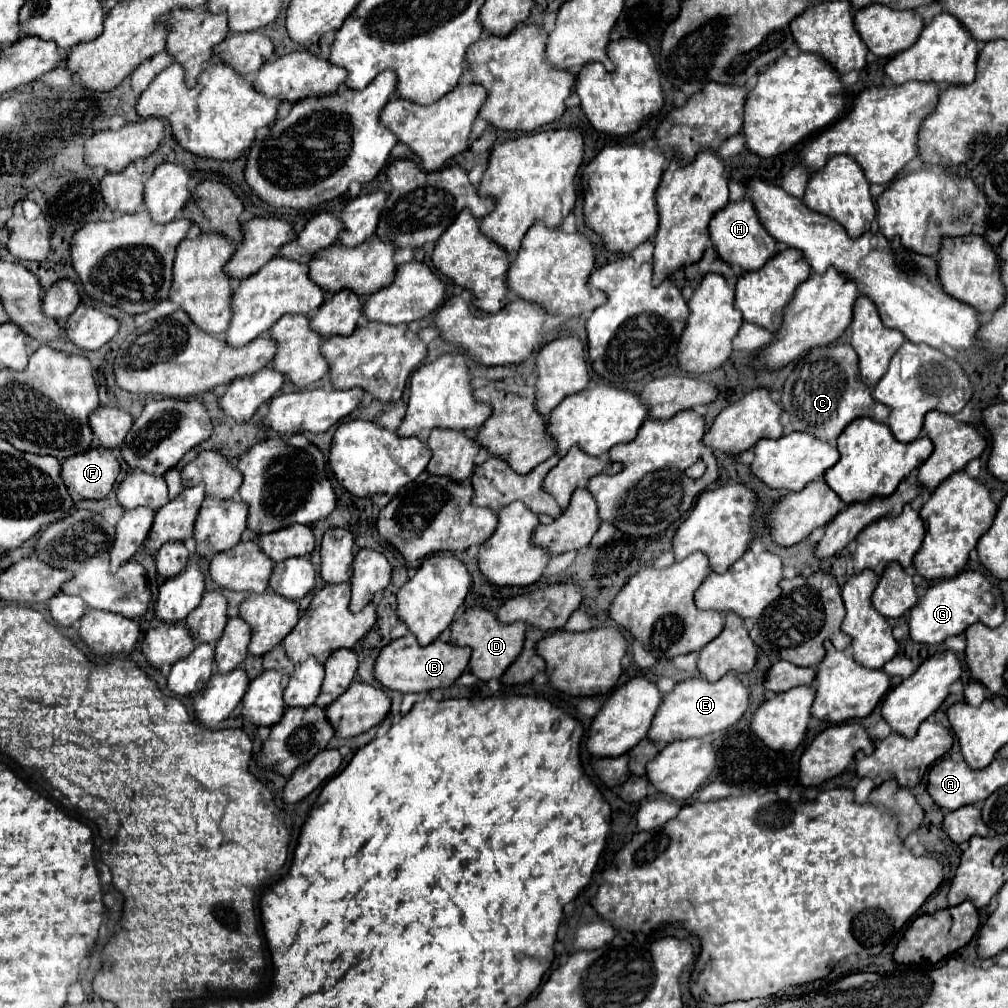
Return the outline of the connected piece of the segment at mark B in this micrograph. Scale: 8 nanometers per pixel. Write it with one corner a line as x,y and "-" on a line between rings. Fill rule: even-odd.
414,634
402,636
392,640
388,646
382,648
376,660
376,678
390,690
400,692
430,692
436,688
452,686
454,680
464,672
470,660
470,648
458,648
450,642
442,642
440,638
434,640
430,646
420,646

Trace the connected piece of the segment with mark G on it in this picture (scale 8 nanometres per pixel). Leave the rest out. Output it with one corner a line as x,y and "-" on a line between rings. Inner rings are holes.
976,570
960,572
954,578
934,582
920,602
910,610
910,638
920,644
942,644
948,636
962,634
970,624
984,622
994,628
1000,626
1006,618
1006,604
1002,598
1002,590
994,586
984,574

